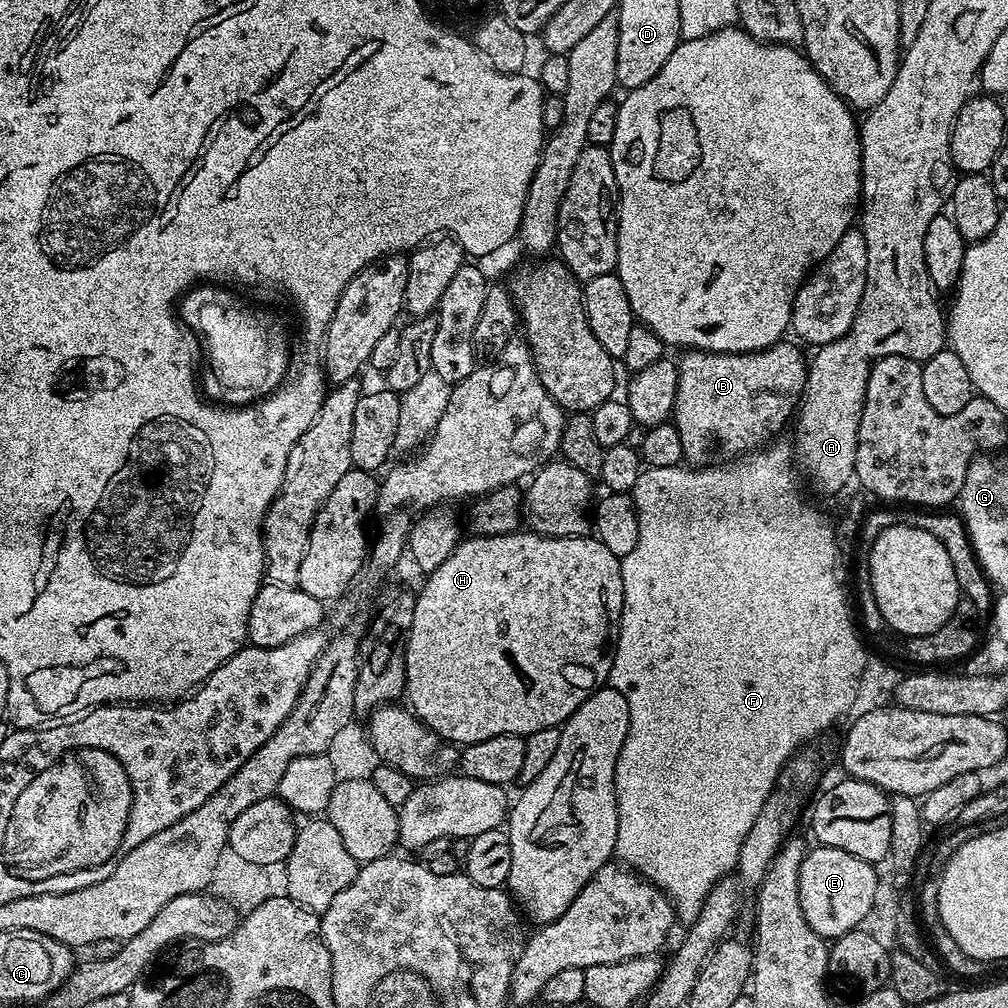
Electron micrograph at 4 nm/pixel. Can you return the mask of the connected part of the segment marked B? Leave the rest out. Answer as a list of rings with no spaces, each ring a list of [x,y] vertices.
[[[795,343],[772,344],[757,352],[702,352],[688,350],[679,357],[677,370],[676,404],[672,407],[671,423],[682,438],[684,460],[692,466],[709,463],[708,455],[716,444],[725,452],[725,457],[747,454],[767,445],[777,435],[776,431],[793,417],[803,395],[804,385],[808,383],[809,361],[795,348]]]

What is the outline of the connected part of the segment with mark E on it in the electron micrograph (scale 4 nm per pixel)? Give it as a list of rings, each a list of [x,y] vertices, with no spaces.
[[[812,846],[805,851],[798,872],[798,898],[801,899],[802,912],[806,922],[814,930],[814,934],[821,936],[825,941],[837,940],[842,934],[855,932],[860,924],[872,912],[876,904],[876,891],[880,888],[880,880],[876,877],[877,869],[867,864],[862,858],[854,858],[854,854],[846,854],[846,850]]]

